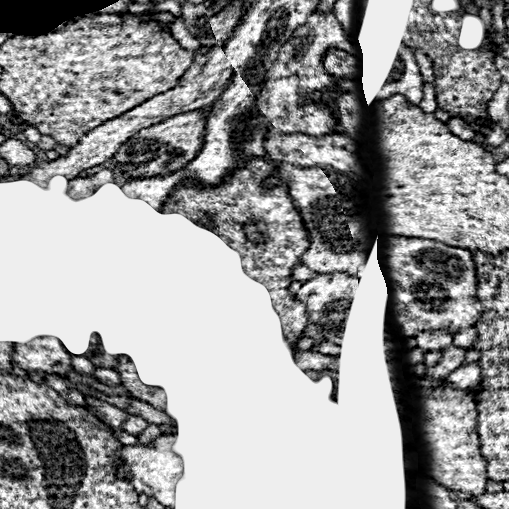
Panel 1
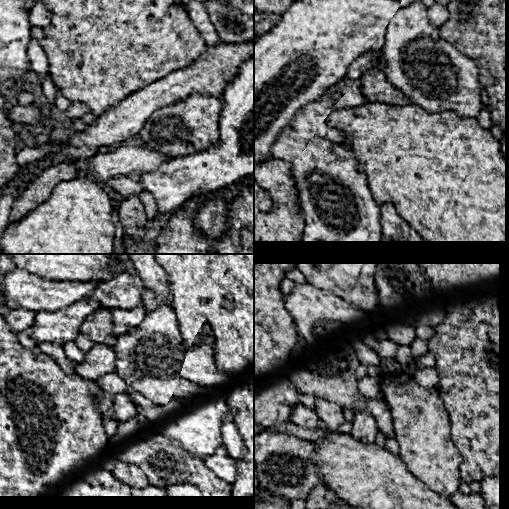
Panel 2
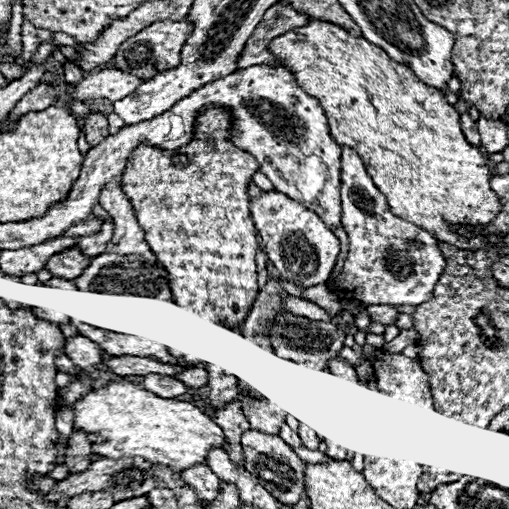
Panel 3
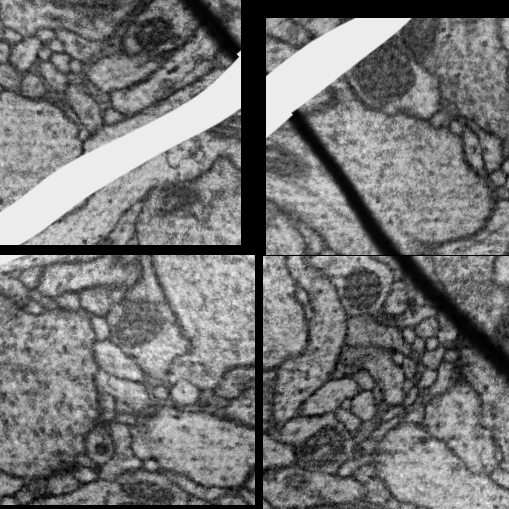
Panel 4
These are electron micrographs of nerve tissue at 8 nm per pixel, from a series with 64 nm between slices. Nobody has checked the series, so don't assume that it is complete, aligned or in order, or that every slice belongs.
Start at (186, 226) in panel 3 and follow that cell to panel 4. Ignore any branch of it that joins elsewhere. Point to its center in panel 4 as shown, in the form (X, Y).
(216, 269)

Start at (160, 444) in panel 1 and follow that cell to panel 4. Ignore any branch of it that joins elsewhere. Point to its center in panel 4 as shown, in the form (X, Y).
(215, 453)

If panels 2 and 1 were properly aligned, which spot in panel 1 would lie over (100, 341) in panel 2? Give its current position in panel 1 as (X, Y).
(98, 361)

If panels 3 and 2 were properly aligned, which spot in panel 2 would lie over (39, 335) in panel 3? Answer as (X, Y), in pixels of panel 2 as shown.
(90, 390)

